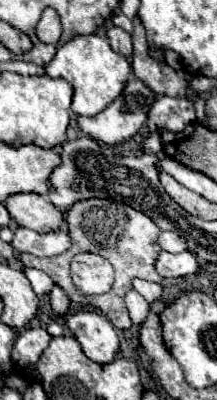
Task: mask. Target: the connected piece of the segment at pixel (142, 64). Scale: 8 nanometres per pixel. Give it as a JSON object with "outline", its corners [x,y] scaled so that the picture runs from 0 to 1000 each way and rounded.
{"outline":[[[618,45],[618,135],[608,135],[608,170],[645,205],[664,205],[710,235],[728,240],[802,240],[848,245],[866,205],[848,200],[839,180],[783,170],[774,160],[737,160],[700,150],[673,130],[673,90],[645,45]]]}

